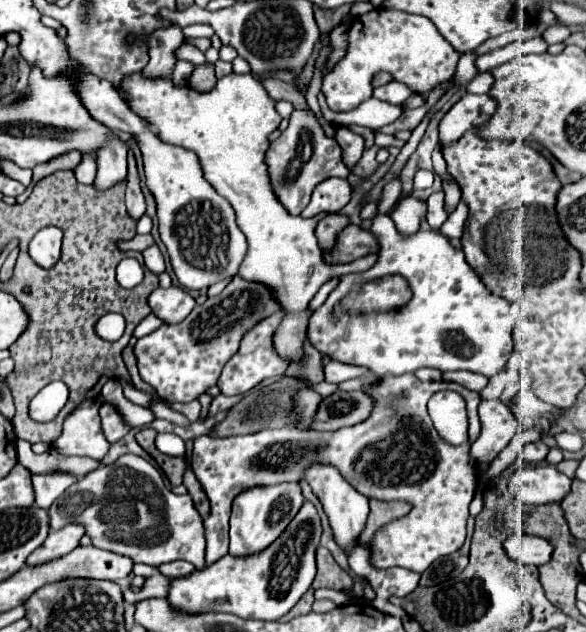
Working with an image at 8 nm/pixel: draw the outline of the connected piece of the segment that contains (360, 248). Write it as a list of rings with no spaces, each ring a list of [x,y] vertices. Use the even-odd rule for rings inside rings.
[[[349,226],[341,232],[341,238],[337,242],[337,250],[333,254],[327,254],[327,262],[353,262],[357,258],[363,258],[367,254],[377,254],[379,242],[373,236],[371,230],[365,230],[361,226]]]

